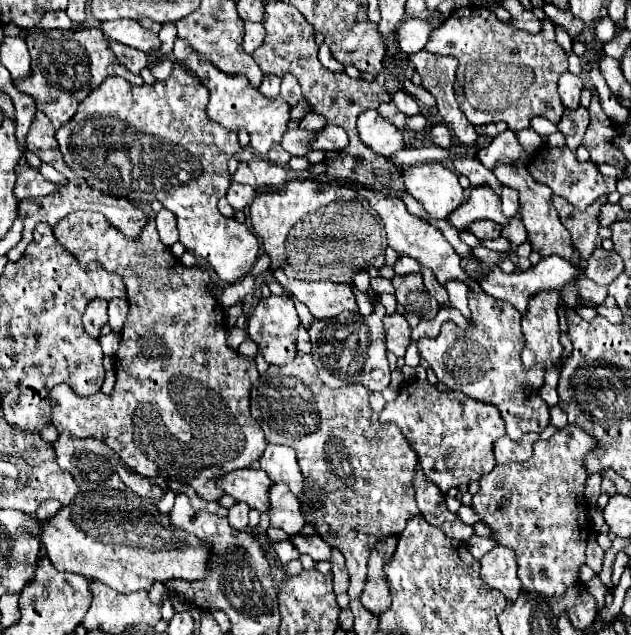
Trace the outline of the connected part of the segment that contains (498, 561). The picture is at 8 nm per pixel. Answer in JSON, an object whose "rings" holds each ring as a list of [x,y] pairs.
{"rings":[[[496,546],[480,560],[480,578],[490,588],[500,590],[506,598],[516,600],[522,584],[516,576],[516,554],[510,548]]]}

